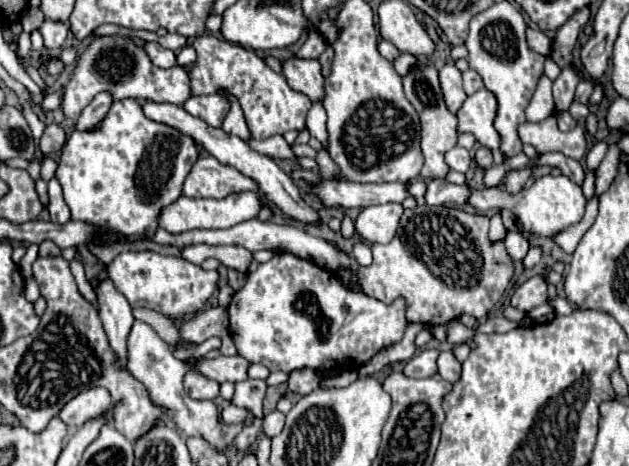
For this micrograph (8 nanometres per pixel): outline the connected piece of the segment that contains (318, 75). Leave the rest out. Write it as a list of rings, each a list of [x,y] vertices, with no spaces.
[[[288,58],[282,64],[282,76],[292,90],[306,94],[312,102],[324,100],[324,74],[318,60]]]

